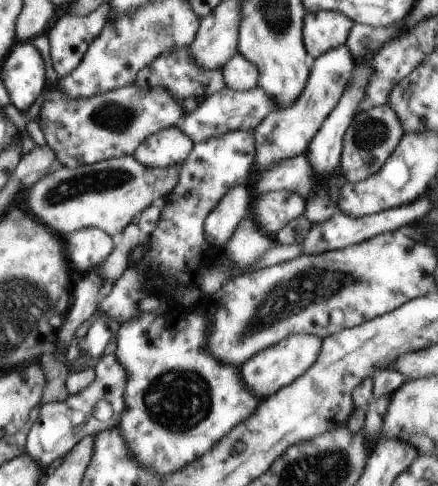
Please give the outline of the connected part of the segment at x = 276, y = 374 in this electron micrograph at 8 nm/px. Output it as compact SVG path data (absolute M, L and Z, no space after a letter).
M291 334L282 342L257 353L255 357L242 365L240 370L242 370L243 382L252 386L252 390L256 390L258 396L274 394L276 390L283 389L295 382L316 363L322 348L322 340L323 338L312 336L312 334Z

